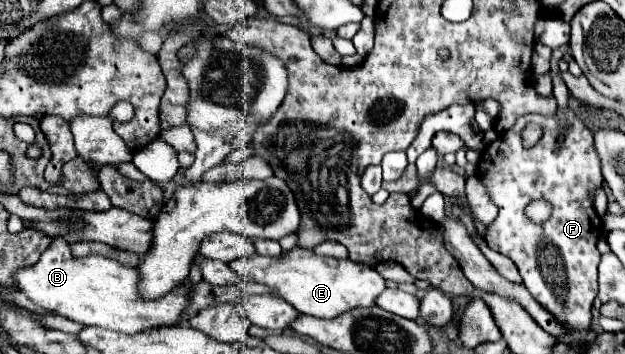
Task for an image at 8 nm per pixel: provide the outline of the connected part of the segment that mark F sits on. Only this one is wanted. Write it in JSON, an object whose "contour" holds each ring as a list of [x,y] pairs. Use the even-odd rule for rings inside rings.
{"contour":[[[572,109],[560,111],[554,117],[542,117],[542,115],[522,115],[514,129],[500,135],[498,141],[490,143],[486,151],[482,153],[482,161],[478,165],[478,175],[488,185],[492,201],[498,205],[498,217],[494,223],[486,229],[486,243],[500,251],[502,255],[510,257],[526,285],[526,289],[560,321],[560,325],[566,327],[568,333],[578,331],[590,331],[592,323],[592,301],[598,293],[598,261],[600,253],[596,249],[596,241],[602,233],[602,219],[598,217],[596,209],[592,207],[592,189],[602,185],[602,173],[600,173],[600,157],[596,157],[596,149],[592,149],[592,133],[586,129],[586,125],[574,115]],[[528,123],[536,123],[542,127],[542,137],[534,147],[526,147],[522,141],[522,131]],[[564,133],[564,147],[556,147],[556,137]],[[536,199],[550,201],[554,211],[552,217],[544,225],[530,223],[524,215],[524,207]]]}

